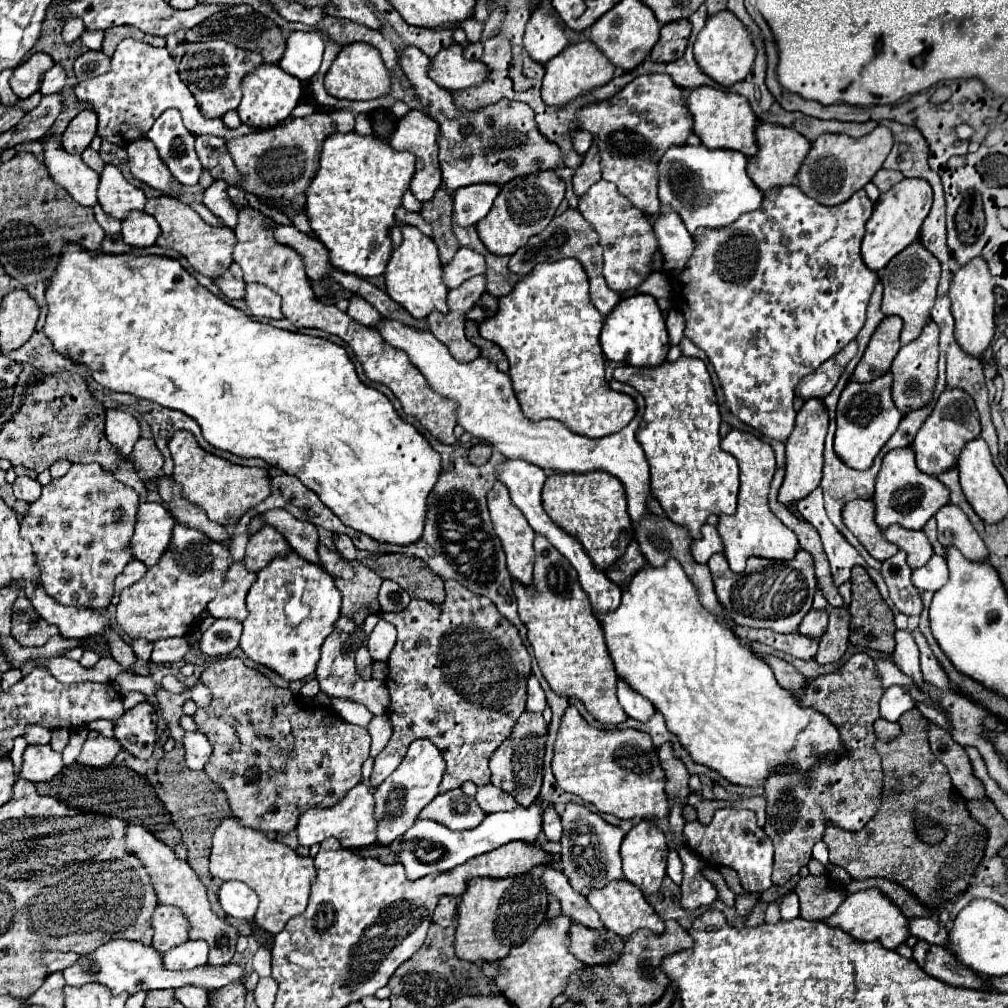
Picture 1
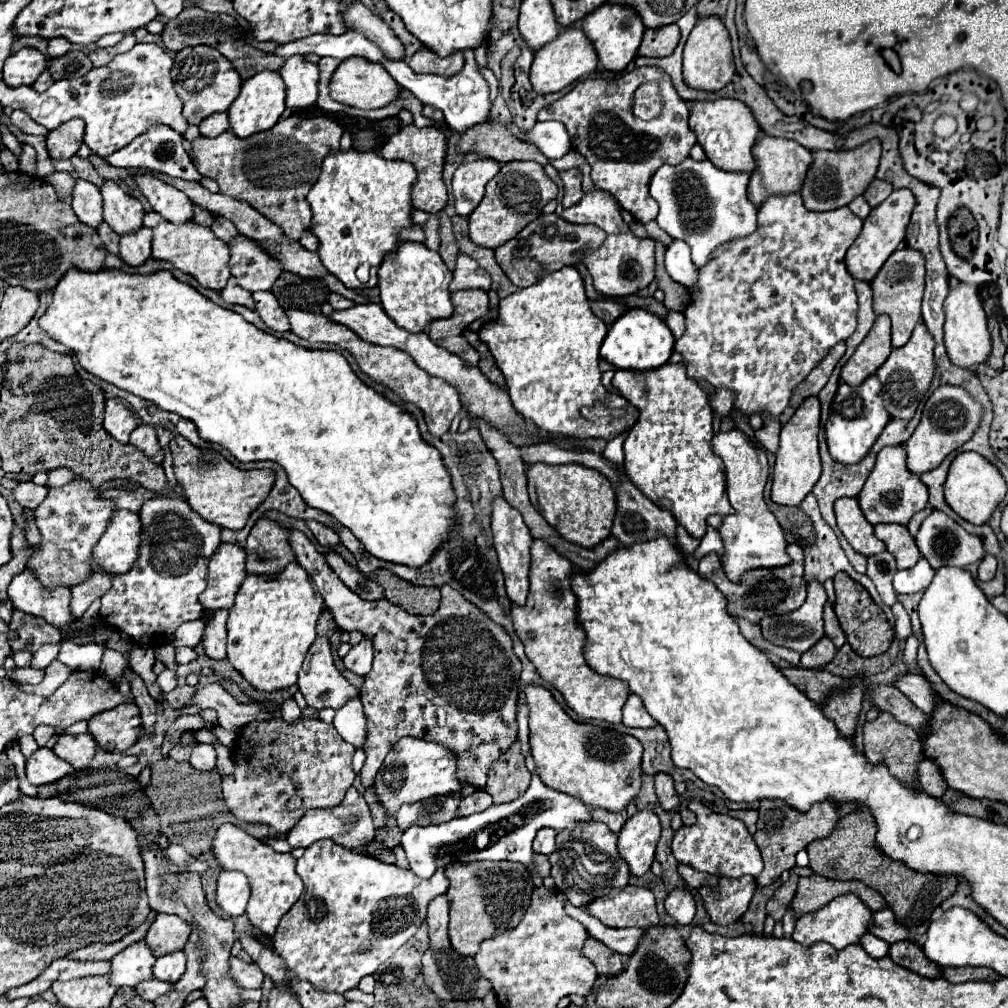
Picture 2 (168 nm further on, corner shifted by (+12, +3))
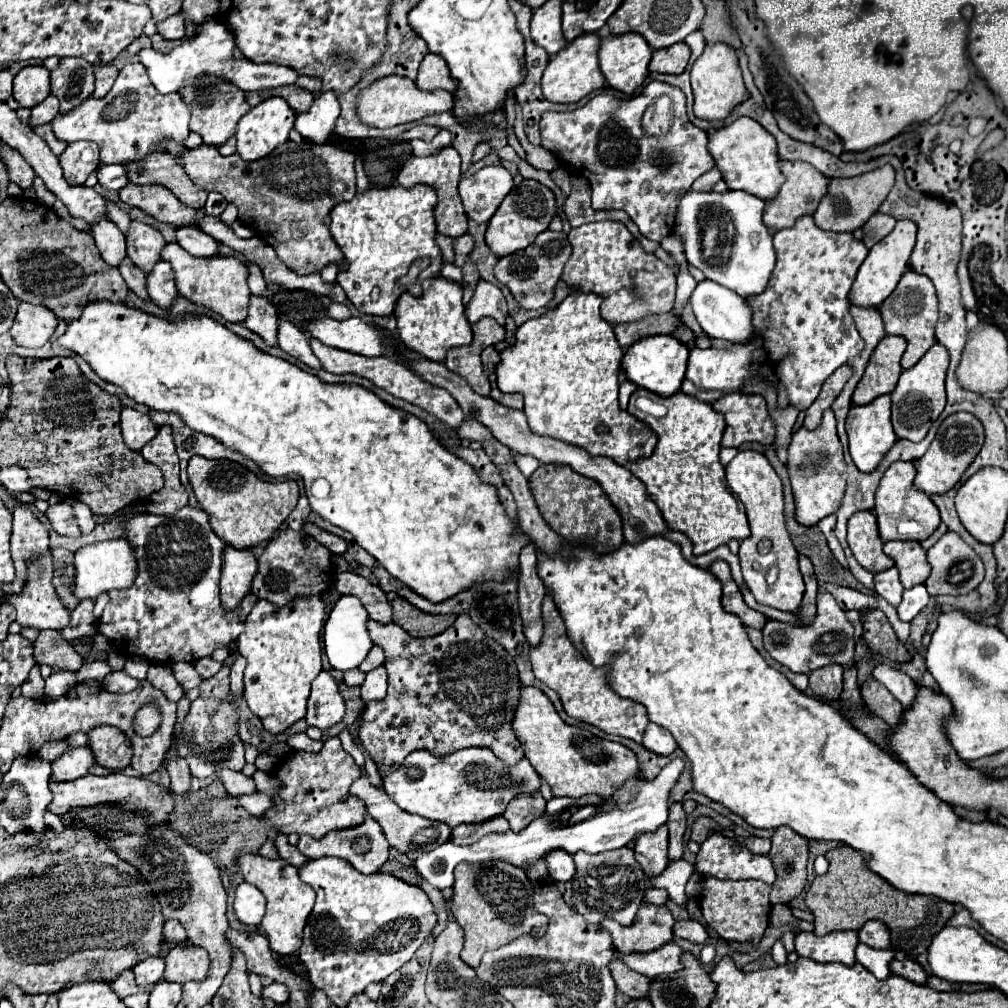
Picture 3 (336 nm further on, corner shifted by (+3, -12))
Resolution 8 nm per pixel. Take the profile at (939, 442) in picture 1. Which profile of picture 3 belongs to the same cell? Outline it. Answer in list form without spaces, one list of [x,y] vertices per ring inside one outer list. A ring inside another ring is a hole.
[[[955,412],[955,414],[947,416],[939,424],[937,436],[931,442],[927,454],[917,460],[917,476],[915,476],[917,490],[921,490],[921,492],[925,492],[929,496],[931,494],[945,494],[947,490],[951,490],[959,482],[959,478],[967,470],[967,466],[979,454],[979,450],[983,446],[983,438],[985,438],[983,424],[973,414],[969,414],[969,412]]]

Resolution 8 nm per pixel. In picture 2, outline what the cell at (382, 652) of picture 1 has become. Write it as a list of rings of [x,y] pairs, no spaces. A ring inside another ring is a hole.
[[[362,639],[356,647],[350,649],[350,653],[344,657],[344,665],[348,671],[364,677],[372,669],[372,659],[374,659],[374,647],[370,639]]]

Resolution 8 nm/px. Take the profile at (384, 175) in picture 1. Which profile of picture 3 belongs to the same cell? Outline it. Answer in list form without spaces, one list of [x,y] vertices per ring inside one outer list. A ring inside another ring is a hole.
[[[417,184],[413,188],[389,186],[389,188],[369,188],[363,194],[357,192],[353,200],[339,202],[331,210],[331,236],[343,252],[345,266],[337,272],[337,284],[345,290],[347,298],[363,314],[389,316],[395,308],[401,292],[421,294],[421,282],[425,278],[437,276],[441,270],[441,250],[433,242],[437,228],[433,218],[433,208],[437,196],[433,188]],[[429,258],[429,266],[423,268],[415,282],[401,286],[401,278],[407,276],[409,266],[419,260]],[[379,286],[381,296],[377,302],[371,302],[371,290]]]

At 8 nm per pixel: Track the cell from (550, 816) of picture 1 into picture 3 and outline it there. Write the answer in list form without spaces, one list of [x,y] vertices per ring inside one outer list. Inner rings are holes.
[[[553,850],[553,852],[549,852],[549,856],[545,856],[545,862],[547,862],[547,870],[553,880],[567,882],[573,878],[575,864],[573,864],[571,854],[561,852],[561,850]]]

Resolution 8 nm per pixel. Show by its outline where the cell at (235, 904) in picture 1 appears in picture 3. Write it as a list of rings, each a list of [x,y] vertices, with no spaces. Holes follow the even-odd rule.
[[[241,882],[235,890],[233,908],[235,908],[239,922],[243,922],[247,926],[259,926],[259,922],[265,914],[265,896],[253,884]]]

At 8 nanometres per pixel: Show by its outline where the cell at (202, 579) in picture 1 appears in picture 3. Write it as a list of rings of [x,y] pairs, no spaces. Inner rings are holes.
[[[185,506],[171,516],[137,514],[125,522],[125,528],[125,536],[129,536],[139,564],[137,578],[131,588],[109,592],[111,602],[97,624],[99,632],[115,644],[119,654],[143,656],[153,664],[175,664],[181,660],[195,662],[203,656],[209,656],[215,648],[237,640],[237,636],[243,632],[239,610],[227,614],[219,602],[221,556],[227,544],[209,528],[205,512],[201,508]]]

